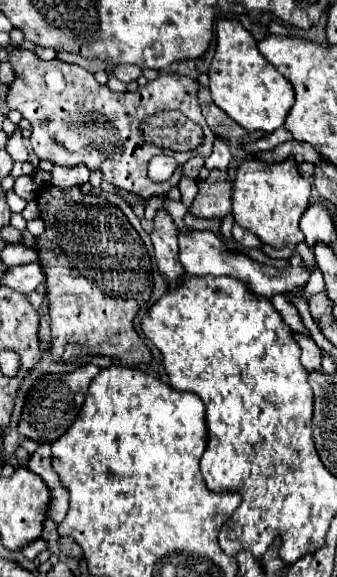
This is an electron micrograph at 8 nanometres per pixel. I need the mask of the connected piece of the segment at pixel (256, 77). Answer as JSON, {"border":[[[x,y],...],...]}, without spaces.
{"border":[[[220,20],[216,24],[216,40],[216,54],[208,70],[214,104],[248,132],[278,130],[294,104],[292,84],[288,84],[288,80],[284,80],[284,76],[260,56],[254,36],[240,22]]]}

